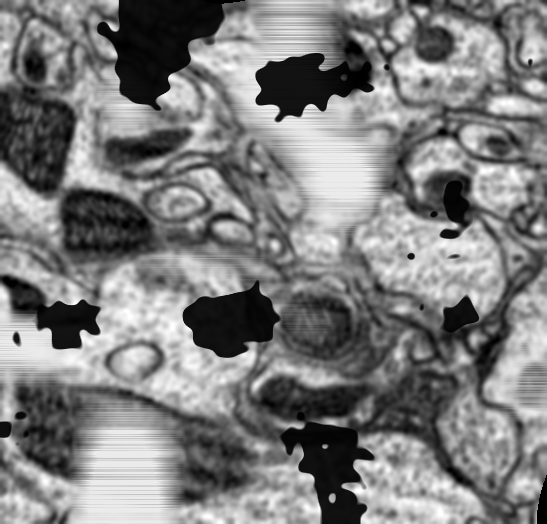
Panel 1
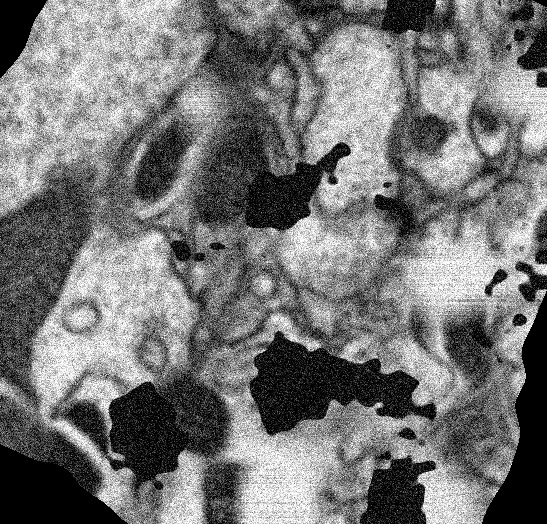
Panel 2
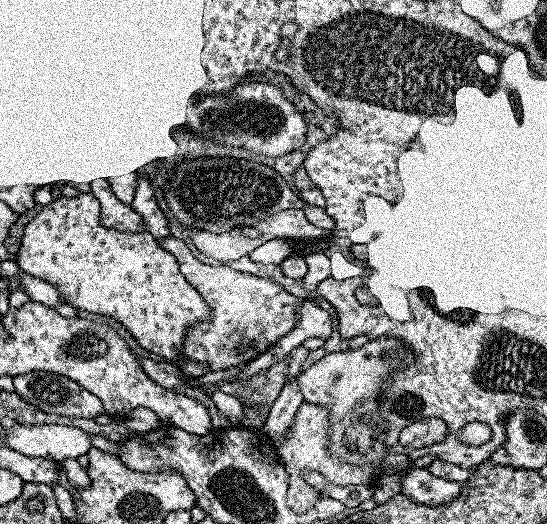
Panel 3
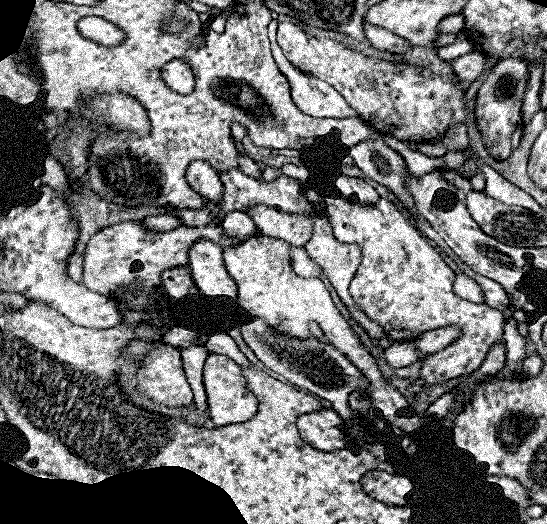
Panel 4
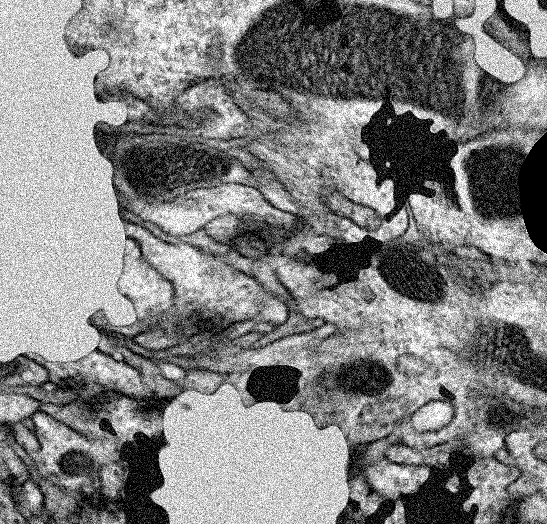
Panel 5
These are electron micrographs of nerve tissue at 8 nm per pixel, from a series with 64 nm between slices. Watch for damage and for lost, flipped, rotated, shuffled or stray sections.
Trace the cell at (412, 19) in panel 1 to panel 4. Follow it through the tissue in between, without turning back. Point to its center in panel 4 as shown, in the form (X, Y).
(468, 66)

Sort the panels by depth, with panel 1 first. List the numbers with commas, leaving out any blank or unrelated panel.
1, 2, 3, 5, 4

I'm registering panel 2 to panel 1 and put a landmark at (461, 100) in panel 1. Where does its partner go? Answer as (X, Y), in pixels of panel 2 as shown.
(525, 168)

